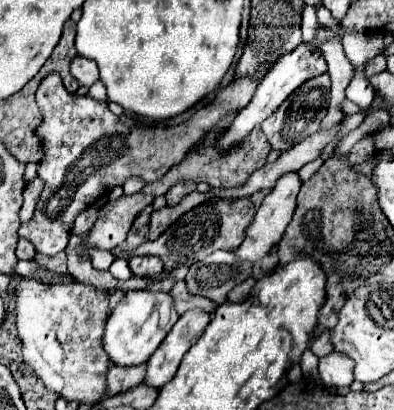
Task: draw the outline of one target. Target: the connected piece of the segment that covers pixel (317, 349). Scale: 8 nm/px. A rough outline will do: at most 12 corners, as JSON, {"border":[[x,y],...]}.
{"border":[[323,330],[313,342],[315,356],[329,354],[333,350],[331,330]]}

